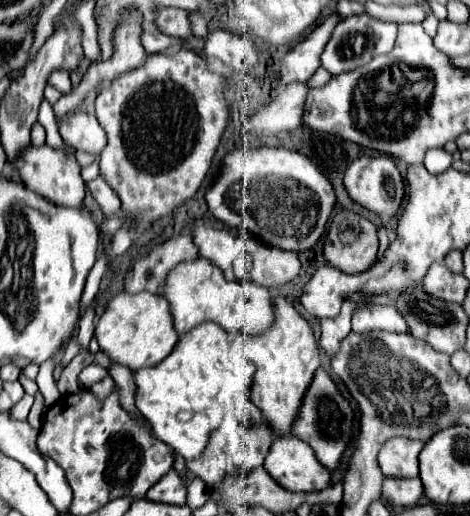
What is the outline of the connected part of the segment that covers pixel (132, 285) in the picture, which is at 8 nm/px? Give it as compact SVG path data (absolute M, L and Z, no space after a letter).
M179 234L163 244L153 246L153 250L133 262L131 272L125 276L125 290L131 294L151 292L163 294L167 274L181 262L191 262L201 258L199 248L191 234Z

